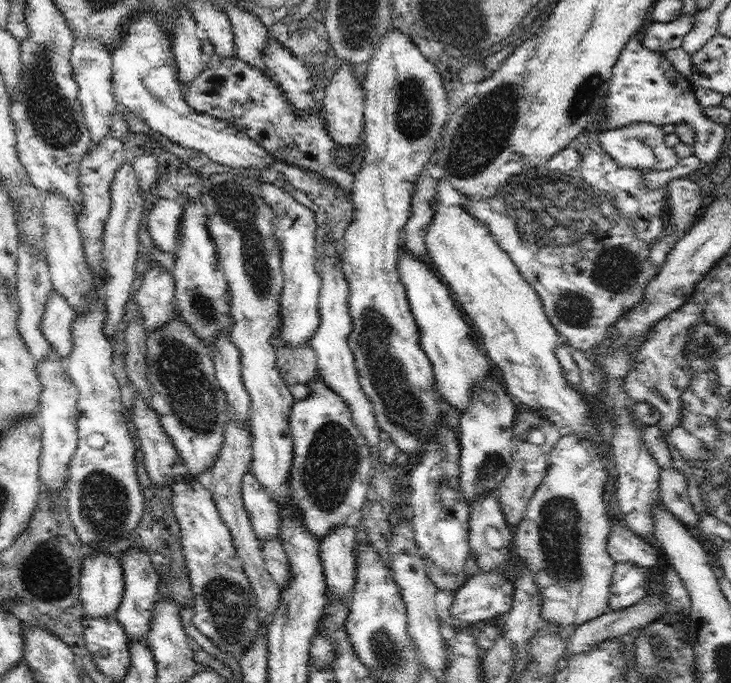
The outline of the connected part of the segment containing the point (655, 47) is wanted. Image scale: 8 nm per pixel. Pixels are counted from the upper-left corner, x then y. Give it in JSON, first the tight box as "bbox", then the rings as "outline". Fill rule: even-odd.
{"bbox":[643,12,696,52],"outline":[[[696,12],[690,16],[681,16],[669,23],[648,22],[643,29],[644,47],[656,52],[666,52],[682,46],[684,35],[692,29],[696,21]]]}

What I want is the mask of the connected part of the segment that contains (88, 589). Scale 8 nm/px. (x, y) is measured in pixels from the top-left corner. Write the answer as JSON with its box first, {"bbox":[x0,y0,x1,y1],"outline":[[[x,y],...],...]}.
{"bbox":[80,552,124,618],"outline":[[[94,552],[83,562],[80,572],[80,600],[86,618],[106,618],[116,614],[124,594],[123,568],[118,559],[109,554]]]}

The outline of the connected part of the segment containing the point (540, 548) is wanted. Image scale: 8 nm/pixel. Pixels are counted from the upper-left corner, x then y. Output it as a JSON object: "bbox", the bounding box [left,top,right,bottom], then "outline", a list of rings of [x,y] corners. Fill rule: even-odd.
{"bbox":[513,433,615,629],"outline":[[[562,433],[560,440],[549,452],[549,467],[542,484],[528,503],[524,517],[513,526],[513,554],[530,568],[534,582],[543,596],[541,623],[552,622],[556,628],[575,629],[588,620],[608,612],[611,578],[615,561],[607,552],[611,519],[606,513],[604,499],[610,479],[606,462],[594,443],[580,433]]]}

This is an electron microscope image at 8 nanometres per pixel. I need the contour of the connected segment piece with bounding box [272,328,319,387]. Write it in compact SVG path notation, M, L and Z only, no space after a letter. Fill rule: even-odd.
M279 328L275 331L272 342L276 351L278 371L288 387L319 378L317 356L310 344L299 348L286 347L279 340Z

